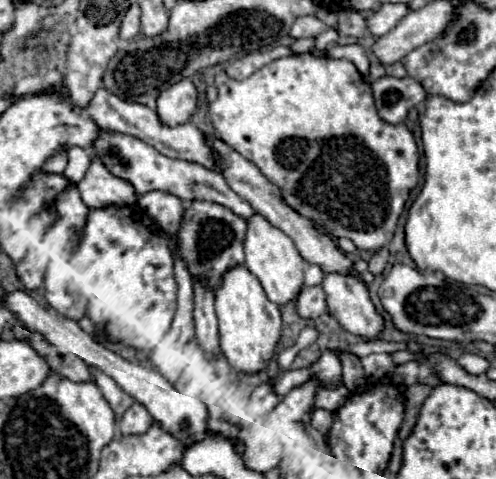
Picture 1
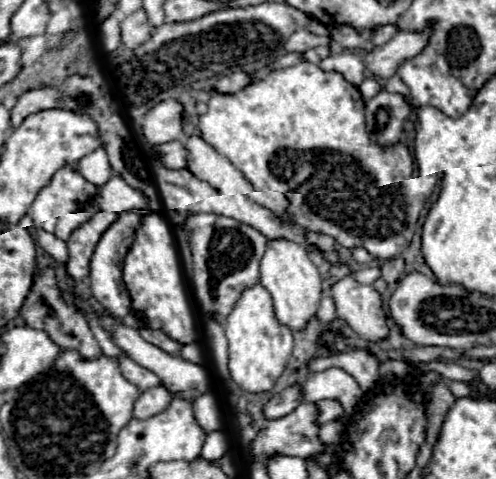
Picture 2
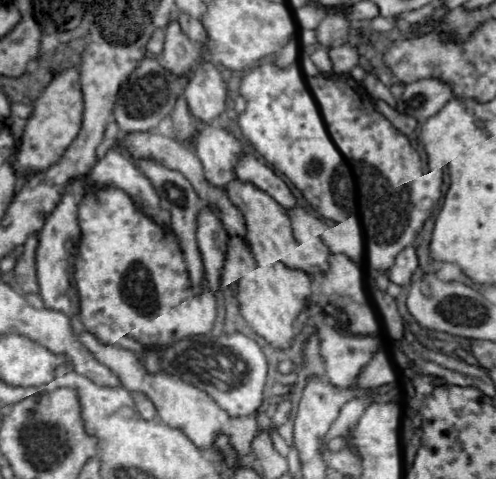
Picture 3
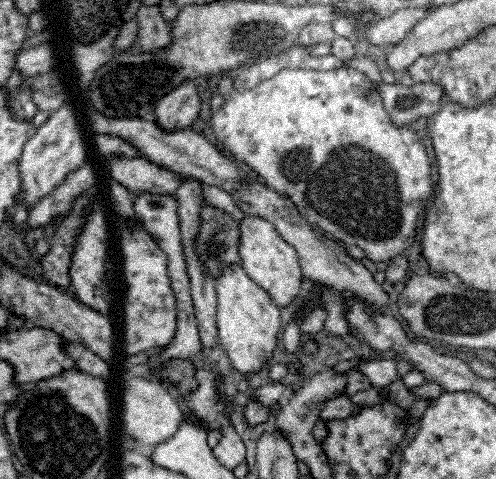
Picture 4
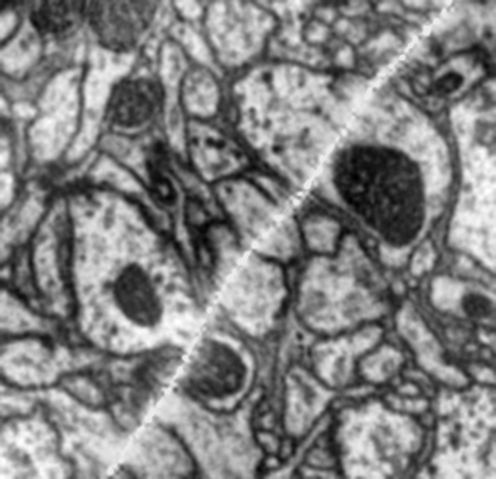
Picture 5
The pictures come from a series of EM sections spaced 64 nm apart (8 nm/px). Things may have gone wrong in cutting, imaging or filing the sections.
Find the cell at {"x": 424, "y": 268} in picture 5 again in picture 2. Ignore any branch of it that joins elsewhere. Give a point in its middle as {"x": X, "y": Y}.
{"x": 392, "y": 271}

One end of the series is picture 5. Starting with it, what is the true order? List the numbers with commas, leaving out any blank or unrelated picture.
5, 3, 4, 1, 2

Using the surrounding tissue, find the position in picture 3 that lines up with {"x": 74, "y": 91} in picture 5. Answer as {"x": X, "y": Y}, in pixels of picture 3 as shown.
{"x": 76, "y": 88}

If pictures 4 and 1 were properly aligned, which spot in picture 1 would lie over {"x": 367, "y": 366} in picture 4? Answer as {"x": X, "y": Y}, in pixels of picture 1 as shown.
{"x": 362, "y": 357}

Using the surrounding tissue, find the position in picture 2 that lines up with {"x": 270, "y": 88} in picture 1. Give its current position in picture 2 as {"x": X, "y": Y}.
{"x": 265, "y": 101}

